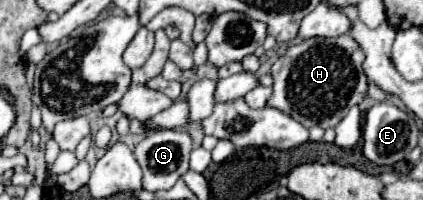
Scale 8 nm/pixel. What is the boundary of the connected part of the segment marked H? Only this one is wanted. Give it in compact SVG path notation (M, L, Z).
M350 35L334 39L312 37L290 47L272 65L274 93L268 105L288 113L308 129L314 125L320 125L322 129L336 127L346 117L348 109L358 105L366 95L368 79L362 69L362 55L362 49Z

